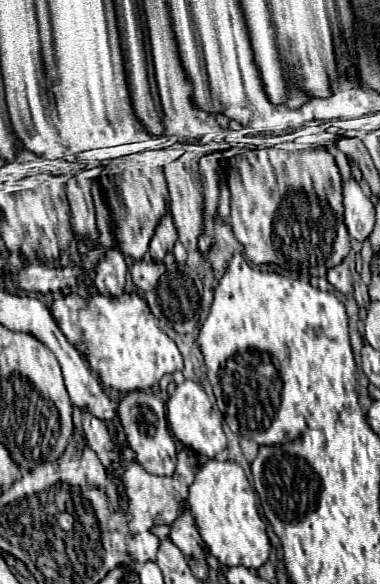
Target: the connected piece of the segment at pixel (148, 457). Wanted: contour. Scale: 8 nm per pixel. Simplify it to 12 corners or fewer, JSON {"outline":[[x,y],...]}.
{"outline":[[144,391],[120,399],[136,461],[154,475],[176,469],[164,403]]}

